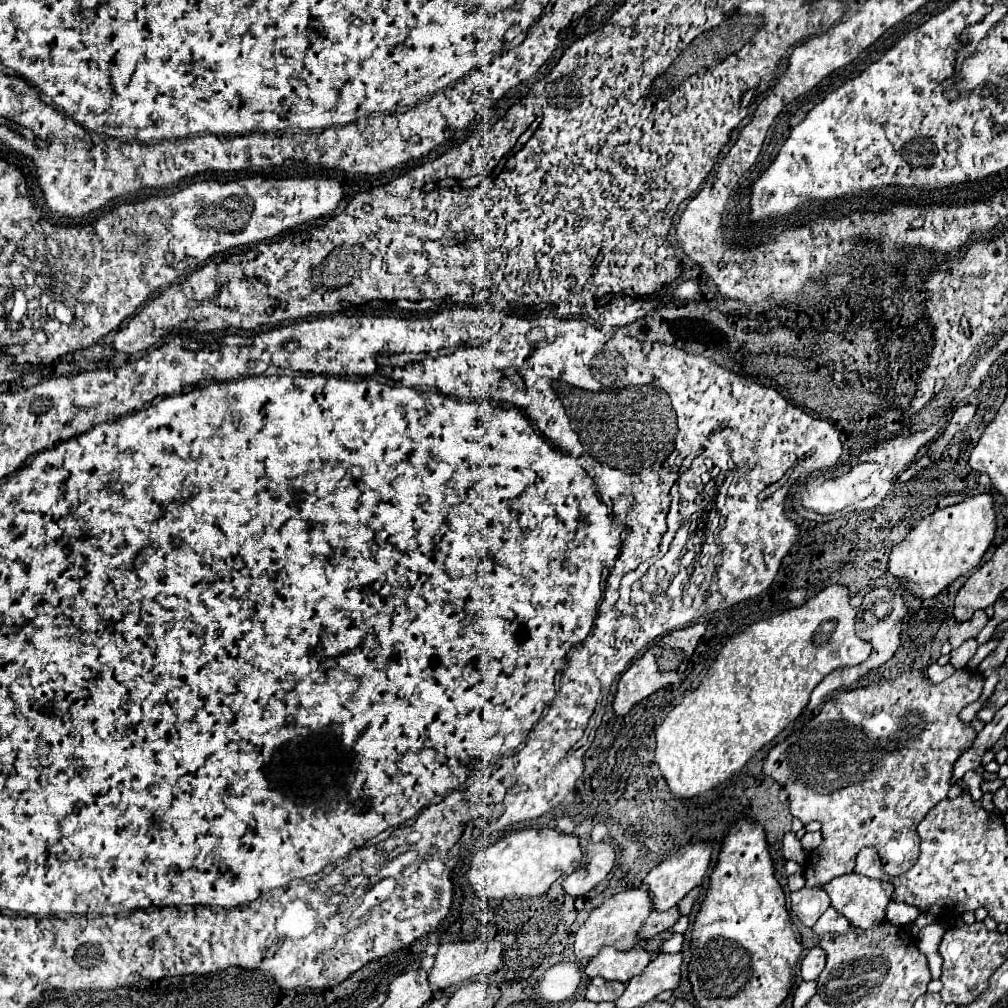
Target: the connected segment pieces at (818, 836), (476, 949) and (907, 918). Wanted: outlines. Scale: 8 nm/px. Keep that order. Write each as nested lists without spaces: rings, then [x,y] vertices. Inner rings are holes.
[[[816,831],[816,833],[806,833],[802,839],[800,839],[804,851],[814,851],[814,847],[818,847],[822,843],[822,833]]]
[[[490,939],[464,943],[442,943],[428,981],[438,989],[458,987],[474,981],[478,975],[492,973],[500,963],[502,945]]]
[[[892,901],[888,905],[888,911],[886,911],[886,919],[894,925],[910,925],[916,921],[916,917],[920,915],[920,909],[912,907],[912,905],[906,905],[906,903],[896,903]]]

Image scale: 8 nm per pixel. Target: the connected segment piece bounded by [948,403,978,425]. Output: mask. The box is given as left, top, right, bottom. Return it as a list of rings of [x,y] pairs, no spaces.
[[[972,403],[957,408],[954,413],[952,413],[952,419],[950,419],[948,425],[950,425],[950,423],[956,423],[956,421],[958,421],[960,425],[964,425],[966,419],[972,419],[972,417],[974,417],[974,413],[976,413],[977,409],[978,405]]]

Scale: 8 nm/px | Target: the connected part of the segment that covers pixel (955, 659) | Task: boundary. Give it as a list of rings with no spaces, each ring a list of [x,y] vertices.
[[[975,639],[966,641],[958,649],[951,651],[950,663],[955,669],[965,668],[969,660],[975,655],[978,646]]]

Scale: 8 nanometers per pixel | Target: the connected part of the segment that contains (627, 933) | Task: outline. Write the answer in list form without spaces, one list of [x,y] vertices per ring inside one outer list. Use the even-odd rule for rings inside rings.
[[[626,889],[626,891],[616,893],[614,897],[606,899],[600,907],[596,907],[590,913],[586,923],[578,929],[576,941],[574,941],[576,959],[580,959],[580,961],[592,959],[606,945],[610,945],[618,951],[634,949],[634,945],[638,945],[642,941],[638,937],[638,931],[652,911],[654,911],[654,903],[650,903],[650,895],[646,895],[646,889]]]

